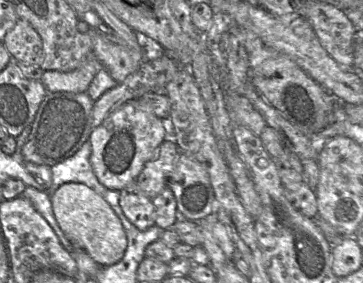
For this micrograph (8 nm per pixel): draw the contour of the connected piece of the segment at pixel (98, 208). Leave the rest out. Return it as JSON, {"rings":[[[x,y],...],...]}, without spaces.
{"rings":[[[83,183],[62,184],[51,194],[55,219],[70,243],[85,251],[95,262],[104,267],[120,261],[127,247],[127,236],[120,219],[108,202]]]}

